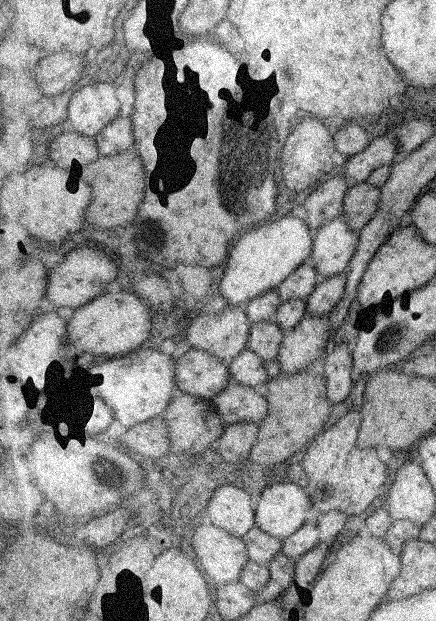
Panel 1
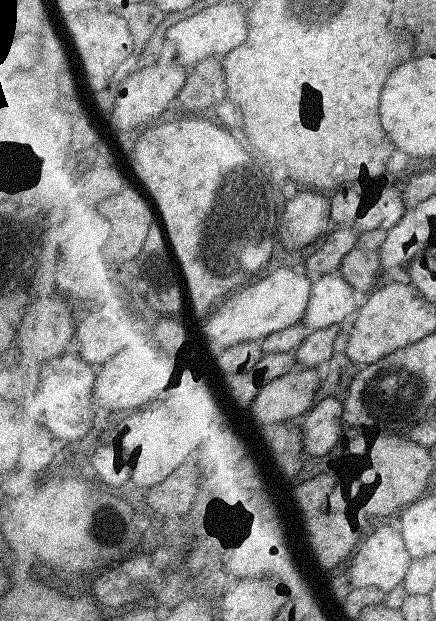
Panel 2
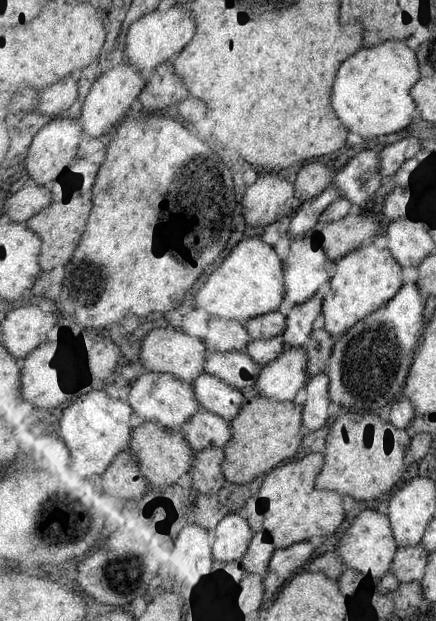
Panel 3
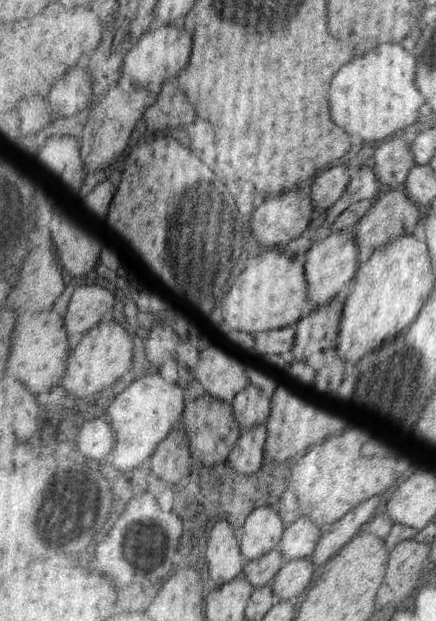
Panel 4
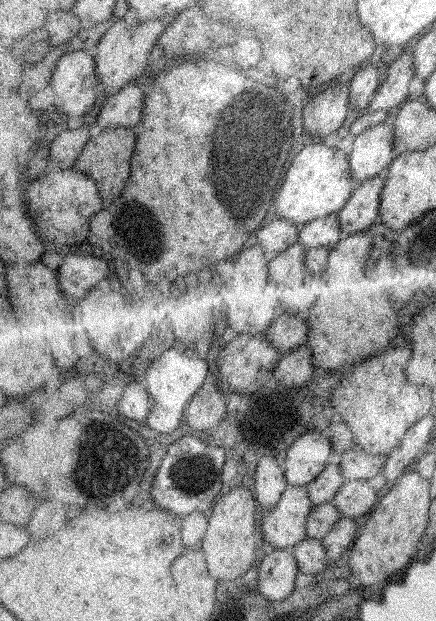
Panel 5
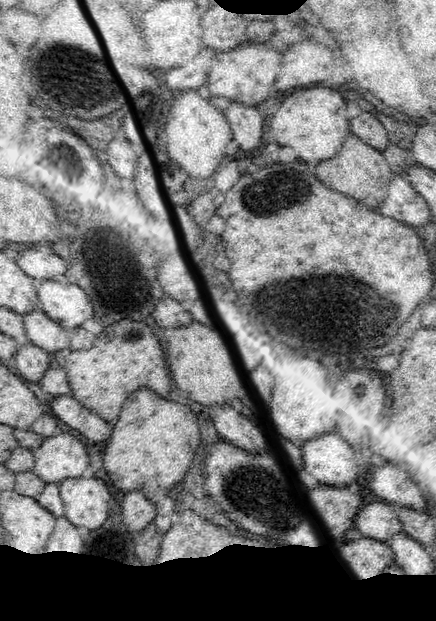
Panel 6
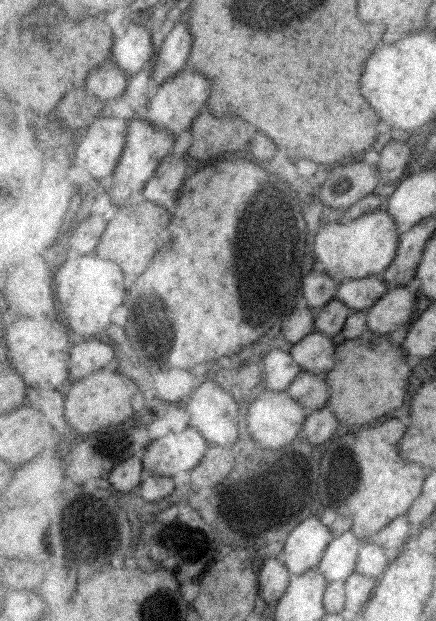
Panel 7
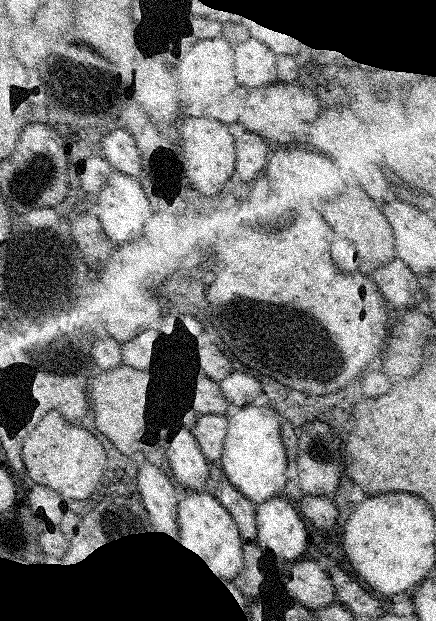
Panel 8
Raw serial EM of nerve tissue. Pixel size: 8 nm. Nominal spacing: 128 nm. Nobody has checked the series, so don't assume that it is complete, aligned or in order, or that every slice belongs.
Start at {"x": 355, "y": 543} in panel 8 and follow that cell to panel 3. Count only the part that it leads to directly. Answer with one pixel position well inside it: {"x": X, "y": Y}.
{"x": 373, "y": 98}

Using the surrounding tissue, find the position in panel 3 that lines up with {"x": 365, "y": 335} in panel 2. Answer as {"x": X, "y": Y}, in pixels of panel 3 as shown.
{"x": 334, "y": 312}

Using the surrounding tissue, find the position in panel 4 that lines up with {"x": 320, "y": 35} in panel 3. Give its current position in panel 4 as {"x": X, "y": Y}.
{"x": 314, "y": 46}

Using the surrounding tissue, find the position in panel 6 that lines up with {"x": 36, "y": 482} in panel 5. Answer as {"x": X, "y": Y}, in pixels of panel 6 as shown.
{"x": 61, "y": 16}

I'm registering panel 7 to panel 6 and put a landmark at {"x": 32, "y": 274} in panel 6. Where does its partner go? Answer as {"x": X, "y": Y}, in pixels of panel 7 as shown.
{"x": 284, "y": 578}

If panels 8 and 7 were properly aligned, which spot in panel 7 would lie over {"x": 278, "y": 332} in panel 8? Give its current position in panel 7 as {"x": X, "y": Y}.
{"x": 262, "y": 274}

